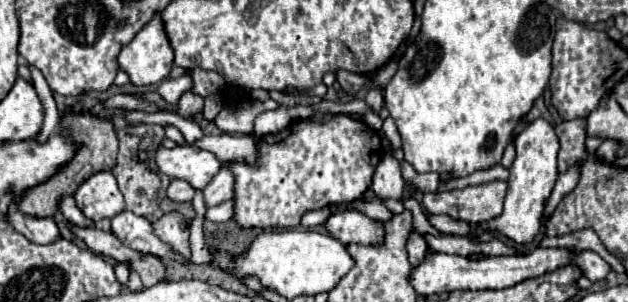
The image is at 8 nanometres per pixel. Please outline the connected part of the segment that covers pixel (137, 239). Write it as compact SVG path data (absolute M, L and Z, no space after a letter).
M122 211L110 219L110 229L126 247L134 251L156 257L170 257L174 261L184 263L180 255L176 257L176 253L172 253L172 249L154 235L150 221L146 217L134 215L132 211Z

